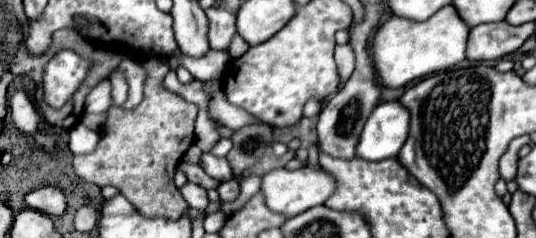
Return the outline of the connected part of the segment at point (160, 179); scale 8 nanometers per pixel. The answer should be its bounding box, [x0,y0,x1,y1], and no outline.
[73,58,197,221]

